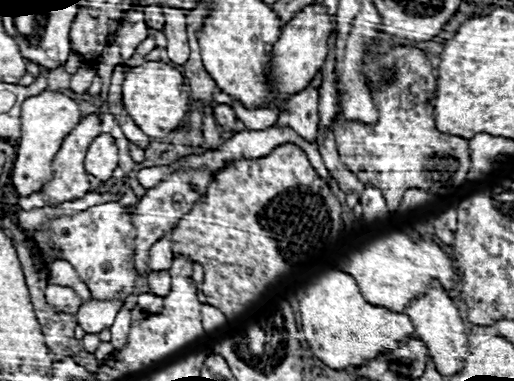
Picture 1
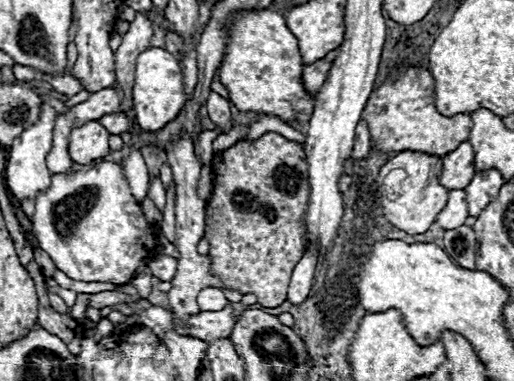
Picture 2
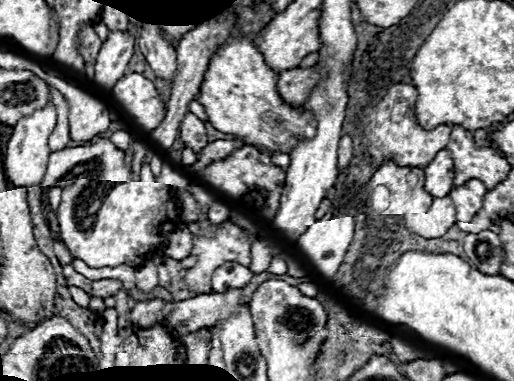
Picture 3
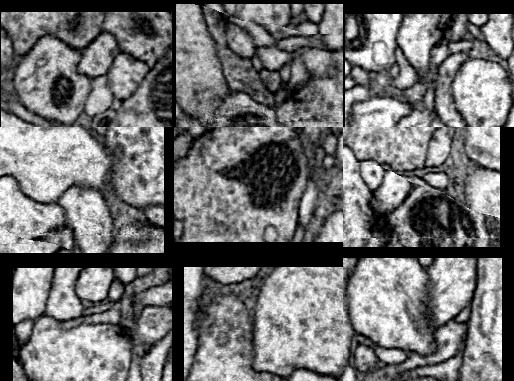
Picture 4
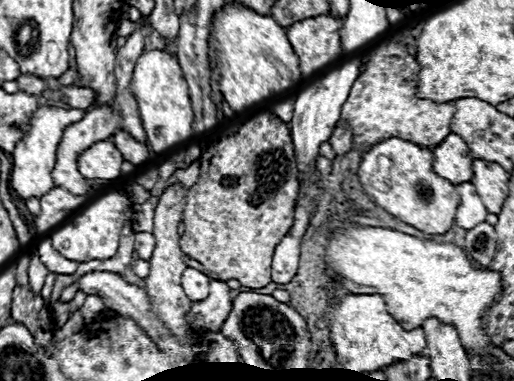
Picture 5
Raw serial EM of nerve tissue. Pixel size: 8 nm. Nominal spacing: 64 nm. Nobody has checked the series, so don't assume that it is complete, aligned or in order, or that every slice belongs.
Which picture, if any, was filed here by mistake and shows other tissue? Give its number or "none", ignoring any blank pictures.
none

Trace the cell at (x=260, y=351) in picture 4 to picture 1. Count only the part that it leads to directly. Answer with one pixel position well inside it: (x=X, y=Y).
(x=505, y=77)

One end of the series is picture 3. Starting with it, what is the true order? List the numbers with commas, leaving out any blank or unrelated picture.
3, 2, 5, 4, 1

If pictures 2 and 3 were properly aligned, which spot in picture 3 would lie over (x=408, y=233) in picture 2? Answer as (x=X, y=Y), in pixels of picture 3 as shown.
(x=425, y=240)

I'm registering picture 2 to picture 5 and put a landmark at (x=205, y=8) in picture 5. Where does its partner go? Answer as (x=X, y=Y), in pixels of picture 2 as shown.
(x=204, y=10)

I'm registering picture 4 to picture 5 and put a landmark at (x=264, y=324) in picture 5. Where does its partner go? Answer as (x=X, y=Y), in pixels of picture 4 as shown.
(x=437, y=217)

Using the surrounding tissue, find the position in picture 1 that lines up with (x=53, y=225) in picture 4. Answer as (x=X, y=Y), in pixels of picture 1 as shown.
(x=407, y=340)

